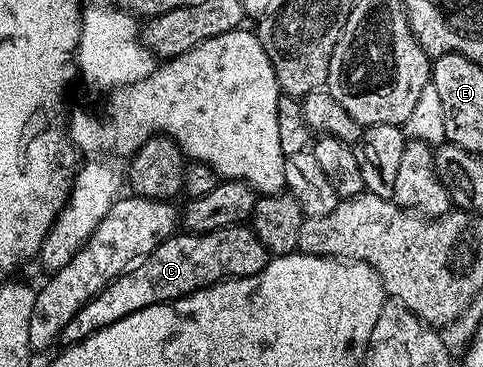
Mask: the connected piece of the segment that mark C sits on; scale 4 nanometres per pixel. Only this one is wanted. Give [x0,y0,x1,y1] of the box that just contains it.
[58,224,268,346]

